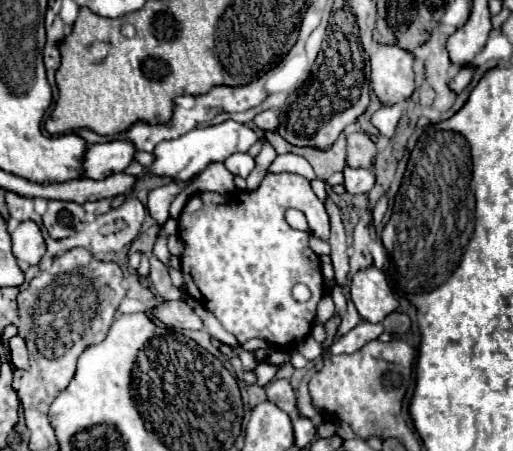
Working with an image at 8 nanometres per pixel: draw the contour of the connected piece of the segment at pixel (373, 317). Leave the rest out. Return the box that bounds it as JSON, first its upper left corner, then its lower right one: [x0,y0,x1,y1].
[350,267,398,323]

